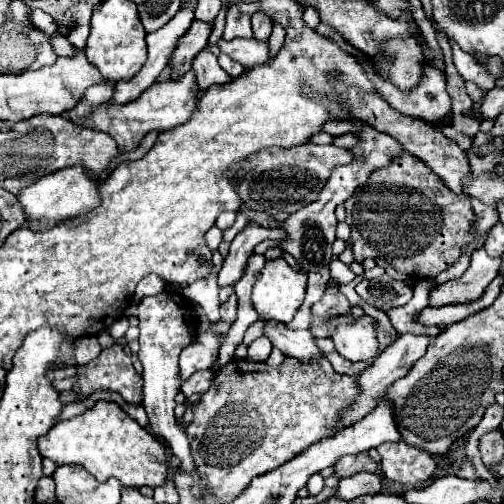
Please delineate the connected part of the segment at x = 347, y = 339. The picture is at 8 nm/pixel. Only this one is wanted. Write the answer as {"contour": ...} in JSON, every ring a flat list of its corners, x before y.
{"contour":[[362,316,354,326,338,326,330,336,336,350,350,362,364,362,378,354,374,318]]}

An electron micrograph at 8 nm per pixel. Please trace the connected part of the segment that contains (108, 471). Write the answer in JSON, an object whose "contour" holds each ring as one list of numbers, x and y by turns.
{"contour":[[98,400,84,414,54,424,48,434,38,438,38,450,56,464,84,466,98,482,116,478,124,486,140,488,146,484,156,488,168,480,168,454,164,444,132,420,116,402]]}

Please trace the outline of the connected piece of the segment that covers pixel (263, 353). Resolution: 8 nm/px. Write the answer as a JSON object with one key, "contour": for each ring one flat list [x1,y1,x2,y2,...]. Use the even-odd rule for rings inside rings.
{"contour":[[260,336,256,338,250,346,248,346,248,356,246,360,250,362,266,362,266,358,270,356,270,350,272,350,272,344,266,336]]}

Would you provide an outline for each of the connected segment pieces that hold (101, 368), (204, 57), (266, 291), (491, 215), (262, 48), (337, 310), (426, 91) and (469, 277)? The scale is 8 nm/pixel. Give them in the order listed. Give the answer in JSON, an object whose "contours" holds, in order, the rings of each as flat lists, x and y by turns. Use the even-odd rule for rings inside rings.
{"contours":[[[112,344,110,348,104,348,100,352,98,358,94,358,92,362,84,364,84,366,76,366,76,382,72,386,72,390,62,392,62,402,70,404,82,398,88,398,92,392,98,390,110,390,110,392,118,392,124,402,132,404,132,406,140,406,142,402,142,376,134,370,130,356,124,354,124,348,120,344]],[[202,50,202,52,194,58,192,70,196,72,198,88,200,88,202,92,206,92,212,84,224,84,224,82,230,82,230,80,232,80,232,78,220,68,216,56,214,56,210,50]],[[276,258,266,262,254,290,252,304,262,318,274,318,288,324,306,296,306,274,288,266,286,260]],[[472,198,472,208,476,212,476,230,478,230,478,236,484,234,486,230,490,230,496,222,498,222,498,212,494,210,494,206,486,206,482,204,480,200]],[[250,38,250,40,220,40,218,42,220,52,228,54,232,60,240,62,244,68,264,64,268,60,268,42]],[[328,286,322,300,318,300,312,306,312,314,318,314,320,318,334,318,338,314,348,314,350,304,348,298,340,292,338,286]],[[364,66,364,70,382,98,400,114,422,118,426,122,434,122,450,114,450,96,446,92,446,78,442,70,426,66,422,80,410,92,400,92,392,82,382,80,372,66]],[[484,248,476,250,472,254,472,264,462,278,444,282,430,290,428,306,440,308,448,304,464,304,478,300,484,294,486,286,498,276,500,262,500,258,490,258]]]}

